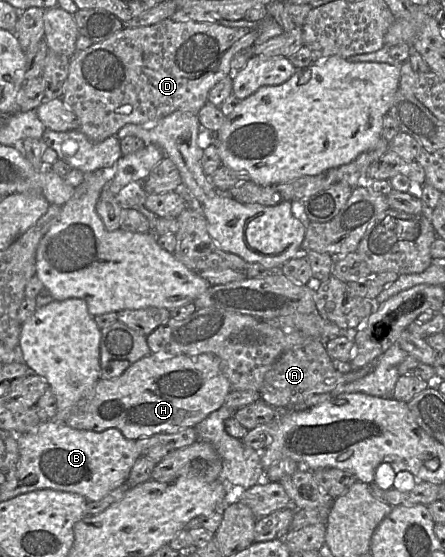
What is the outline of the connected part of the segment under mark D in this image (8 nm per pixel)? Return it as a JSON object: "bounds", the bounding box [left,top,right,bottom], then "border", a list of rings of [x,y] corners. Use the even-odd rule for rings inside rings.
{"bounds":[61,18,259,142],"border":[[[170,18],[162,20],[161,22],[151,26],[124,28],[102,42],[94,43],[84,50],[76,51],[76,53],[70,58],[65,90],[61,99],[76,115],[78,120],[77,130],[85,134],[94,142],[100,142],[110,136],[116,136],[120,128],[126,124],[151,125],[175,111],[197,114],[207,103],[208,94],[212,87],[225,77],[233,74],[230,66],[233,57],[240,51],[252,47],[255,44],[258,35],[259,26],[256,26],[255,28],[233,28],[224,26],[218,22],[175,22]]]}

